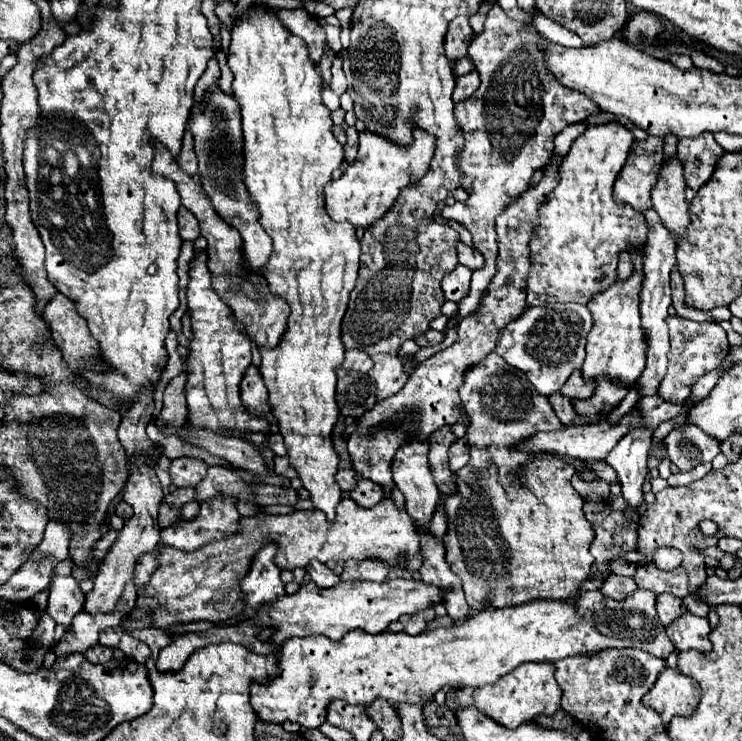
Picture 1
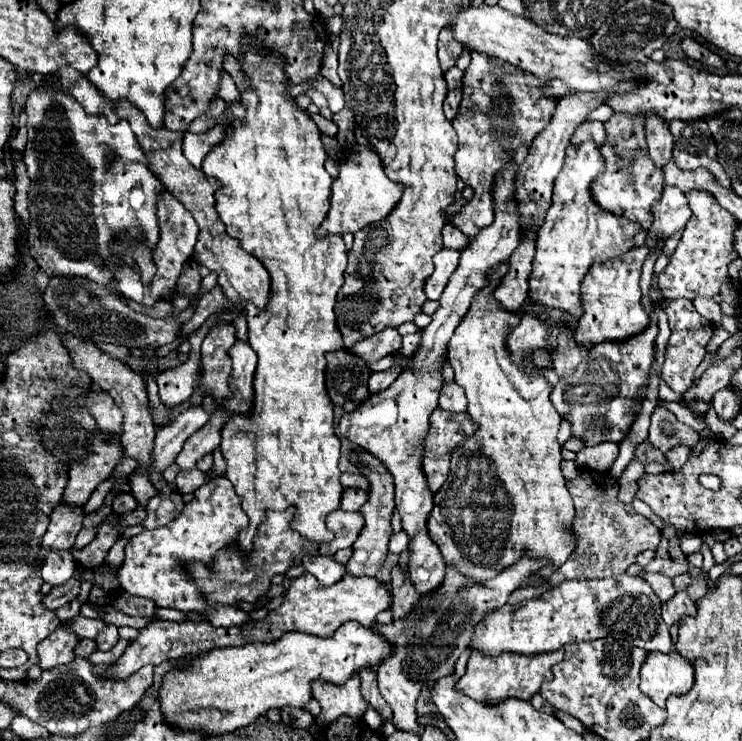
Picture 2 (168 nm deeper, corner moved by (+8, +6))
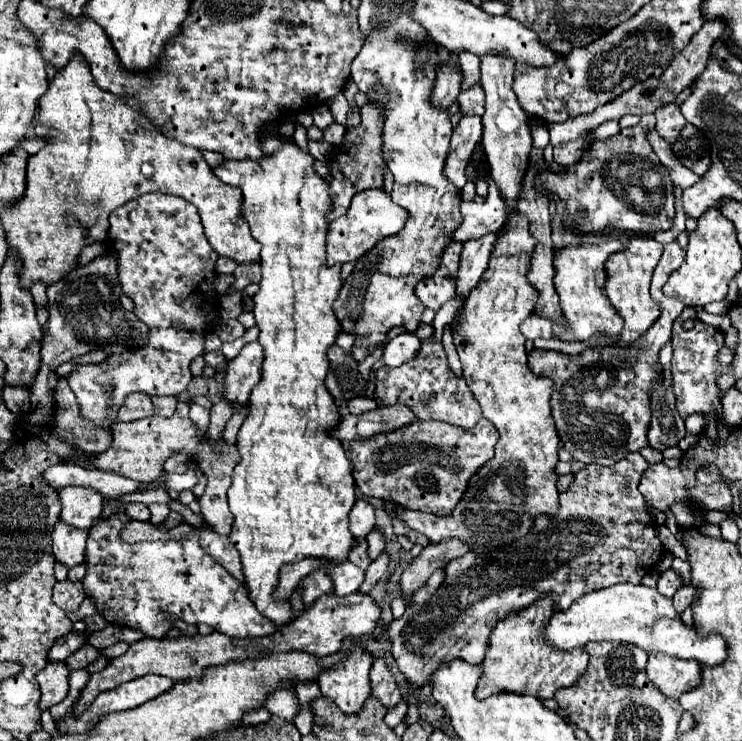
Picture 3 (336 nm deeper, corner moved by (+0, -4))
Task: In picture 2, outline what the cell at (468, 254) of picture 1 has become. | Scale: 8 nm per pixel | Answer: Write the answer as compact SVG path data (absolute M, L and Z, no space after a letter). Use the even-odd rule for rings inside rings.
M446 224L444 230L442 230L442 236L444 236L444 246L446 248L456 248L456 250L462 250L464 244L468 242L468 238L454 226L454 224Z

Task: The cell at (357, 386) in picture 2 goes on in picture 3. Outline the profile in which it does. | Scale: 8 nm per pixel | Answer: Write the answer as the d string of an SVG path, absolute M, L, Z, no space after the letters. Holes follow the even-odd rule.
M336 344L328 350L328 362L330 370L326 376L326 388L334 400L350 402L352 398L362 396L366 390L366 380L358 370L358 362Z

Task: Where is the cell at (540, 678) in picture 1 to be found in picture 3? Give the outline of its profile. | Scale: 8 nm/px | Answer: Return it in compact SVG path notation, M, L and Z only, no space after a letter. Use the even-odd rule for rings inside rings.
M540 598L532 606L524 608L522 612L516 612L510 618L496 624L496 628L490 634L490 646L488 646L484 662L482 662L482 678L480 678L480 684L476 688L476 698L484 700L484 698L490 698L494 694L514 692L514 694L532 694L540 700L546 700L546 698L552 698L558 690L572 686L572 682L580 674L584 674L584 670L588 666L588 654L582 648L580 650L570 650L568 654L564 654L562 650L552 650L542 640L542 630L546 626L548 618L552 616L552 612L554 612L554 608L552 608L550 598Z

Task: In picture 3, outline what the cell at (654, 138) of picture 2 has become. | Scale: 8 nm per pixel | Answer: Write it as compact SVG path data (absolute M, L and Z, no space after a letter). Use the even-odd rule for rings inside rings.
M672 102L672 104L666 104L666 106L660 106L656 112L656 132L660 134L660 138L664 138L666 142L674 144L680 130L686 126L686 120L682 118L682 112L680 108Z

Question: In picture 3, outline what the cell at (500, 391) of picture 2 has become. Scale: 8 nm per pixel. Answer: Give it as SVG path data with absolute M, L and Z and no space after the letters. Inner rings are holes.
M512 214L508 218L508 230L498 236L488 270L482 274L476 290L472 290L464 302L464 310L460 318L454 322L454 344L462 360L464 368L464 380L468 388L472 390L474 398L482 406L484 418L488 418L500 432L500 440L496 444L496 454L488 464L484 464L472 478L468 480L468 490L464 492L464 498L456 504L452 514L448 516L434 516L426 512L414 512L414 510L400 510L400 518L414 528L416 532L422 532L430 542L442 542L446 538L460 538L462 542L468 542L468 548L478 554L492 552L494 548L502 548L500 542L516 542L516 534L526 534L532 530L534 520L538 516L556 516L558 514L558 478L556 472L558 464L558 448L560 448L560 436L556 434L556 424L552 422L552 408L550 408L550 396L552 396L552 382L548 378L536 378L528 366L528 352L524 348L526 338L520 332L520 324L534 314L536 306L536 290L526 280L528 262L534 252L536 238L528 232L528 218L524 214Z

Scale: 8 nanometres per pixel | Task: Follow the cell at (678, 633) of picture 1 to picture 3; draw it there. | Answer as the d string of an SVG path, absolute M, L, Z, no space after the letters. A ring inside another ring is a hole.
M682 586L682 588L674 594L674 598L672 598L678 614L682 614L688 606L692 606L694 600L696 600L696 588L694 588L694 586Z

